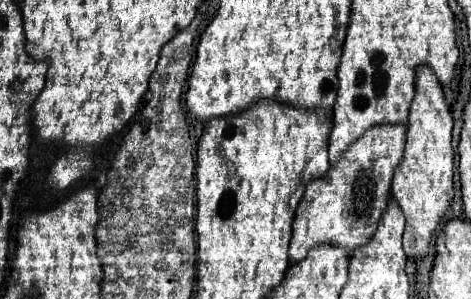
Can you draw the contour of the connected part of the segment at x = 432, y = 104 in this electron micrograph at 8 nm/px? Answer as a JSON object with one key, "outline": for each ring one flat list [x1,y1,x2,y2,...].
{"outline":[[418,68,416,96,410,106,410,126,406,132,404,160,394,172,392,196,398,202,404,218,404,252,418,262,428,256,430,242,454,198,454,150,452,150,452,114,444,100,442,86,432,70]]}

